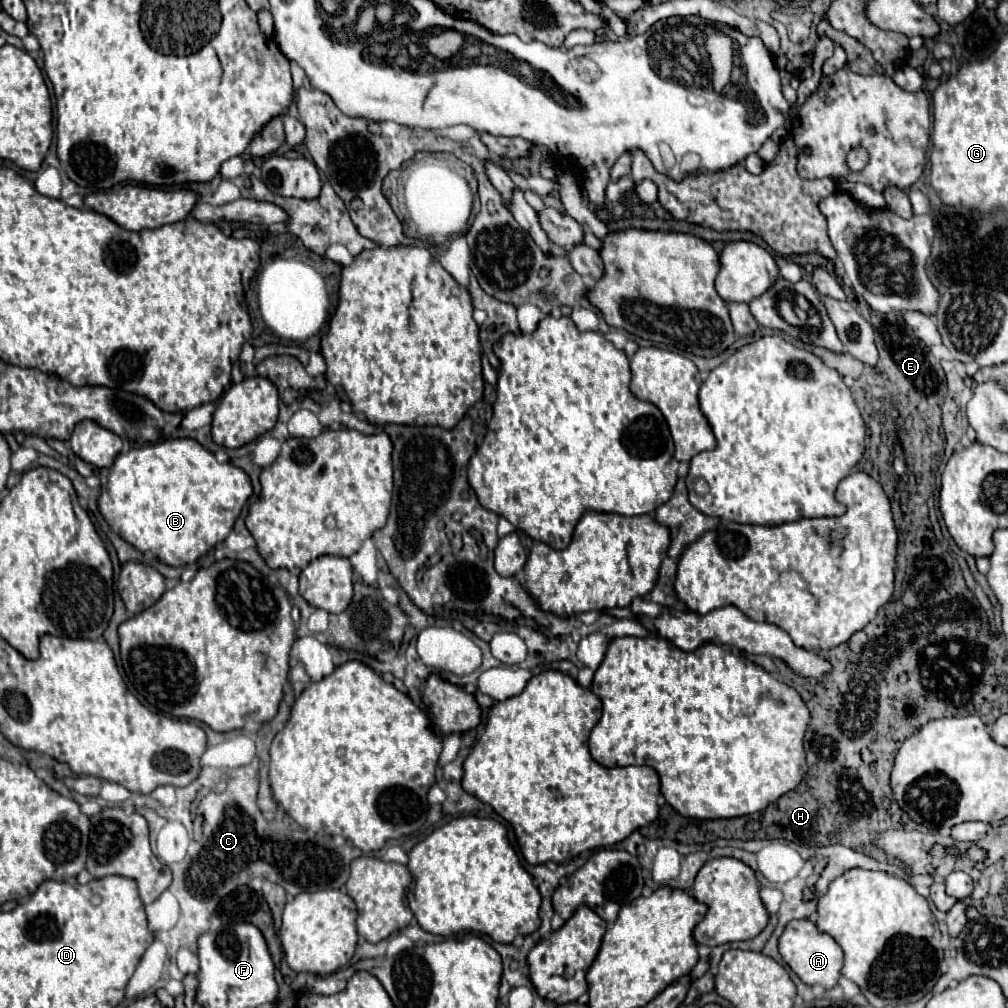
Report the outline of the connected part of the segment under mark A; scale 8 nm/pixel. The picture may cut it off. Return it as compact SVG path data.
M789 921L785 925L783 935L779 937L779 953L783 961L793 969L793 973L807 985L821 985L825 989L831 989L837 985L839 971L843 967L843 951L841 947L825 933L819 933L817 927L807 921Z

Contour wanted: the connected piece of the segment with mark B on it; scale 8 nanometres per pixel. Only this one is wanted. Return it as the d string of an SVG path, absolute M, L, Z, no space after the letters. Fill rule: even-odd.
M165 439L119 453L113 467L103 471L97 505L103 519L121 539L141 553L151 551L163 563L179 567L195 563L209 549L213 549L217 541L225 541L251 493L253 487L245 471L231 463L219 463L215 455L201 447L195 439Z

